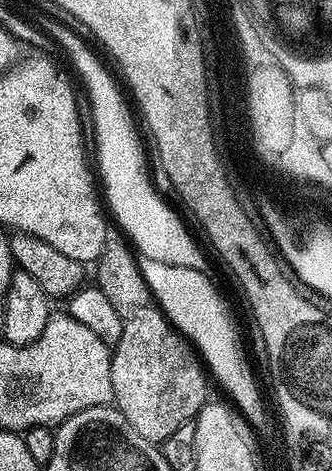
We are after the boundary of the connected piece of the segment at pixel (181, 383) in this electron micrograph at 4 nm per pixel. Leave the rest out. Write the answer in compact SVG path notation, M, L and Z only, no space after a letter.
M155 306L134 309L124 319L123 333L111 354L111 377L114 407L125 414L125 422L141 438L156 446L162 445L173 430L192 423L209 400L209 376L199 353Z

